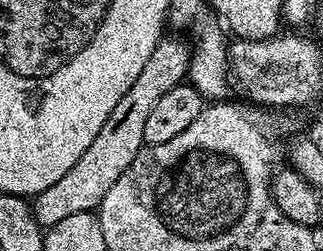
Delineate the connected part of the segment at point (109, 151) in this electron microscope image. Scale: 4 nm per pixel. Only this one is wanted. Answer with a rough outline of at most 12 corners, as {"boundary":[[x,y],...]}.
{"boundary":[[165,36],[82,159],[31,202],[41,227],[99,210],[144,148],[158,99],[187,78]]}

